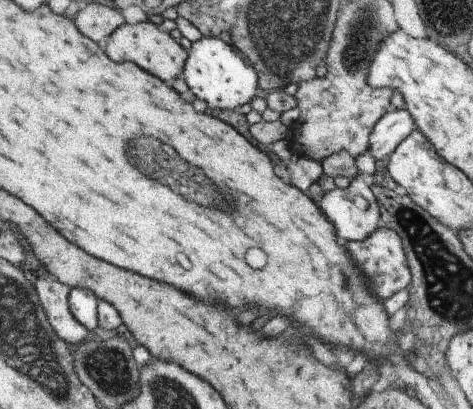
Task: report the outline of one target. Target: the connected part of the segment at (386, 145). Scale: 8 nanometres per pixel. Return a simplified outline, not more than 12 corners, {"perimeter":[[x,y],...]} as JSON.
{"perimeter":[[391,108],[369,134],[376,160],[390,156],[416,128],[406,108]]}

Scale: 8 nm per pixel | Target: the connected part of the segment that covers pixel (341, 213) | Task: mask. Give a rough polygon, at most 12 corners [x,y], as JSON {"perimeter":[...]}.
{"perimeter":[[357,174],[319,203],[347,243],[380,224],[370,180]]}

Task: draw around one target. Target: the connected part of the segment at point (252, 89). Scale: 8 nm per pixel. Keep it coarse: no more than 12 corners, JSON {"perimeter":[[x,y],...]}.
{"perimeter":[[204,36],[183,75],[210,109],[262,94],[255,64],[236,45]]}

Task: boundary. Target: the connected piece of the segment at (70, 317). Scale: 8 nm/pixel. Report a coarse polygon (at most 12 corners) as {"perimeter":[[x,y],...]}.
{"perimeter":[[58,278],[36,283],[57,333],[73,348],[90,329],[71,307],[73,288]]}

